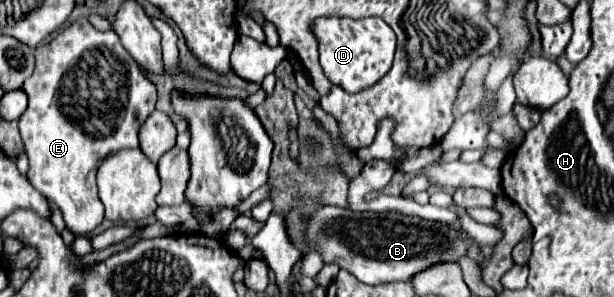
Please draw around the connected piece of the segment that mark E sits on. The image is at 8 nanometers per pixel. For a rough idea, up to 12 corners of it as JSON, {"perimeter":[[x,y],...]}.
{"perimeter":[[85,17],[35,49],[27,179],[67,229],[103,221],[95,173],[139,147],[157,89]]}

